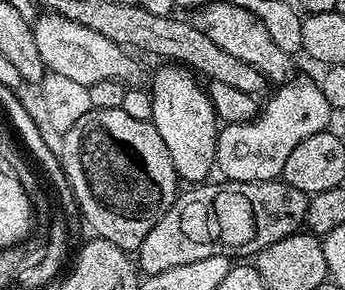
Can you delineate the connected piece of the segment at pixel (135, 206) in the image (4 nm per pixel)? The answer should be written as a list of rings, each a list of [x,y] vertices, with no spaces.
[[[94,108],[82,114],[70,130],[62,133],[58,155],[69,186],[76,196],[79,215],[93,228],[99,239],[110,242],[114,246],[132,254],[140,249],[146,234],[154,230],[158,218],[170,210],[170,206],[178,195],[178,177],[174,170],[174,162],[170,158],[170,150],[166,150],[166,142],[162,142],[162,134],[152,125],[151,120],[130,118],[126,110],[121,108]]]

